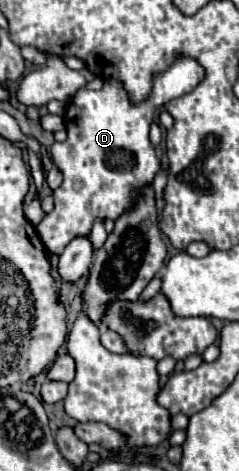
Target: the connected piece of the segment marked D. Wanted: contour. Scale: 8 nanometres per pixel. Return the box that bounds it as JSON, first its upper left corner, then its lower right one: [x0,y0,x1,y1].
[36,59,204,255]

